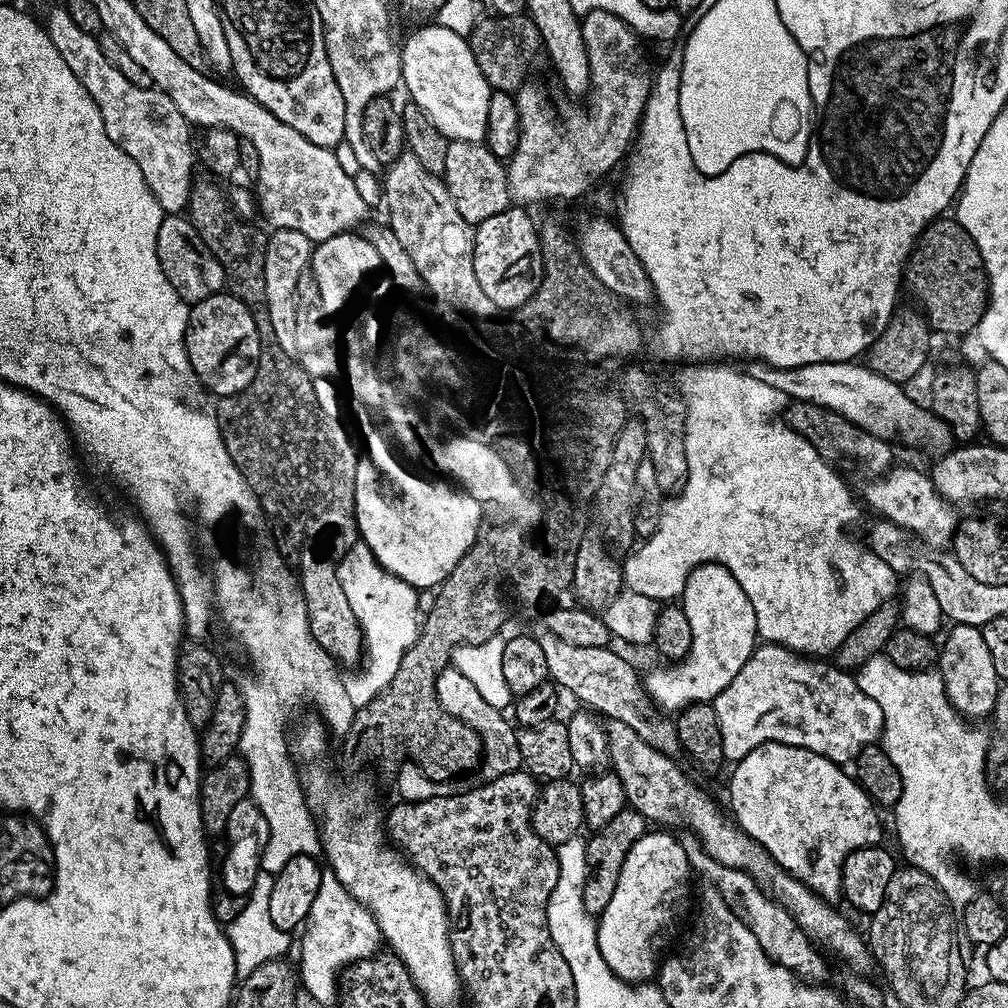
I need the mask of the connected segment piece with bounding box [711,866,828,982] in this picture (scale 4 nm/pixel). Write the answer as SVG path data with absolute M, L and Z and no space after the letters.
M716 866L713 869L711 883L720 891L729 908L738 909L744 925L750 930L750 934L754 934L754 938L758 938L758 946L770 959L795 972L797 977L807 978L812 982L827 981L824 980L828 976L828 968L823 960L825 957L818 951L817 945L813 944L806 933L794 922L794 918L785 908L773 902L757 886L754 878L750 878L750 874L737 868Z

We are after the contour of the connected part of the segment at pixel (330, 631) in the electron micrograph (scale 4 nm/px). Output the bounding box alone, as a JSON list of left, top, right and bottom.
[298,546,365,665]

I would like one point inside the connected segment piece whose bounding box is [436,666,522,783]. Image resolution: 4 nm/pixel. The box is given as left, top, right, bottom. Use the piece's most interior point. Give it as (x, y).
(499, 748)

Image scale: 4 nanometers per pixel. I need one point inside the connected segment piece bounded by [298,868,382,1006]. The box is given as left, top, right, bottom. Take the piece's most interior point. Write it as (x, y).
(339, 931)

